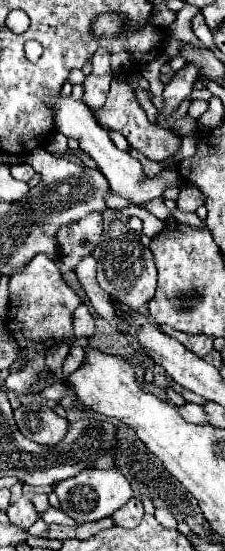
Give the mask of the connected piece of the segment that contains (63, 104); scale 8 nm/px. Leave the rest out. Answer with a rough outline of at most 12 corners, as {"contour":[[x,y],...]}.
{"contour":[[57,95],[55,127],[97,163],[111,189],[145,207],[169,185],[173,169],[153,179],[113,145],[93,113]]}

